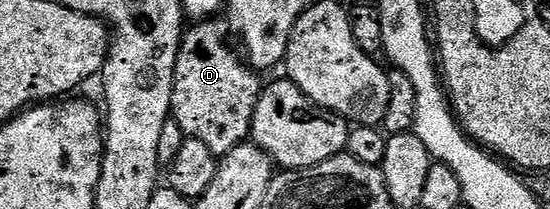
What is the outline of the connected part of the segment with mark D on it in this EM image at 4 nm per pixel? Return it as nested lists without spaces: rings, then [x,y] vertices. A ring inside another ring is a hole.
[[[219,18],[192,23],[184,31],[179,45],[175,89],[171,99],[171,116],[177,122],[177,126],[181,126],[184,137],[205,142],[205,146],[209,146],[209,150],[213,150],[217,158],[226,156],[229,150],[233,150],[250,137],[253,114],[261,91],[260,73],[252,68],[238,51],[235,53],[231,49],[227,36],[229,37],[228,25]]]

